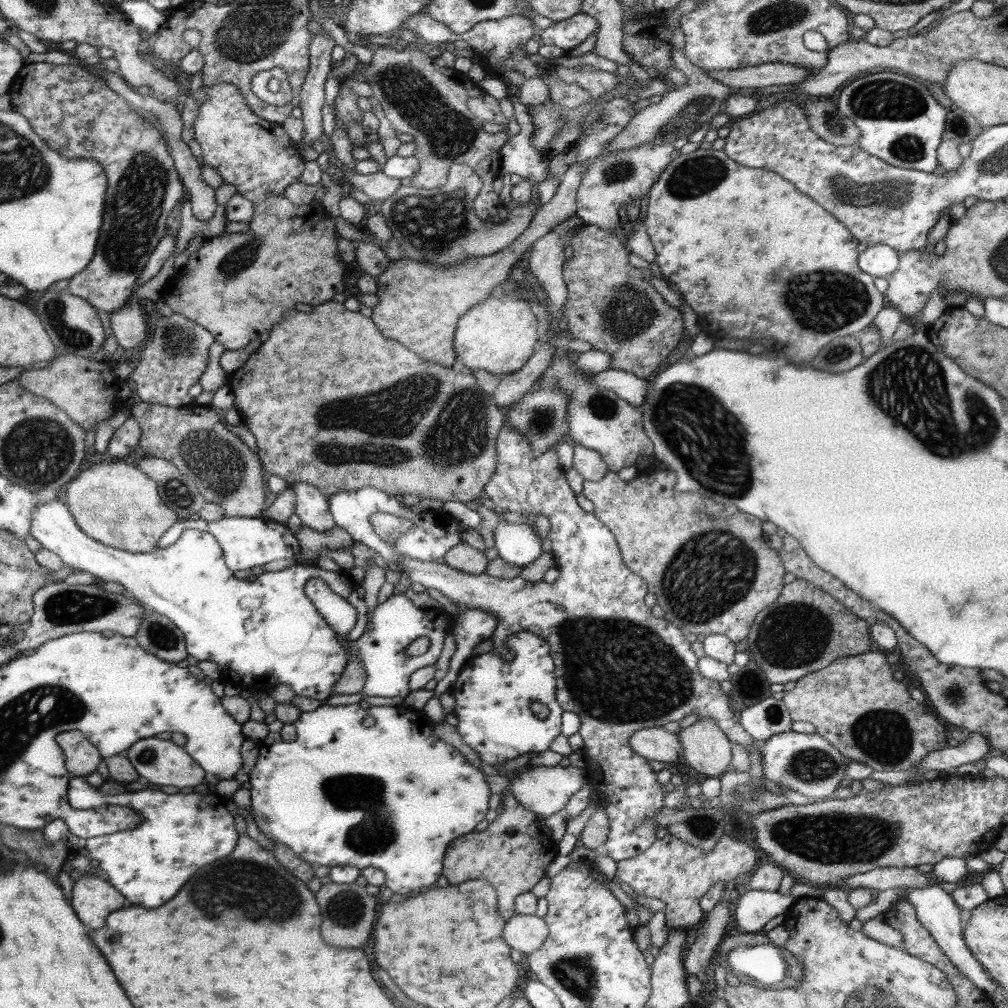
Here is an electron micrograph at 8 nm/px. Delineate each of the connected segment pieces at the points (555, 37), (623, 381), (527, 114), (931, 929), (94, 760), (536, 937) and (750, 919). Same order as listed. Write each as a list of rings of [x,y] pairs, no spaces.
[[[580,11],[566,20],[554,22],[548,28],[542,29],[542,44],[559,46],[565,54],[569,54],[593,32],[598,34],[598,20]]]
[[[613,369],[592,373],[590,380],[594,382],[595,388],[610,390],[637,408],[645,402],[645,395],[649,386],[648,380],[638,378],[630,372]]]
[[[517,85],[509,86],[508,95],[521,130],[516,136],[509,135],[507,142],[500,148],[501,174],[518,174],[526,180],[535,180],[537,184],[542,184],[546,178],[550,178],[550,163],[549,158],[530,143],[535,131],[531,108],[520,102]]]
[[[934,885],[932,887],[905,889],[902,897],[906,897],[914,905],[920,924],[932,935],[940,951],[952,962],[952,965],[956,966],[978,990],[982,990],[992,1000],[992,996],[999,986],[998,981],[992,976],[990,977],[990,973],[982,967],[982,964],[976,960],[965,944],[960,908],[954,902],[951,894],[947,894],[942,888]]]
[[[62,732],[57,734],[55,739],[65,757],[66,770],[74,777],[85,777],[96,772],[98,764],[104,759],[99,750],[94,748],[80,732]]]
[[[519,914],[506,920],[502,937],[508,946],[530,954],[542,947],[548,938],[548,923],[536,914]]]
[[[751,889],[733,903],[732,916],[738,928],[756,932],[763,930],[770,919],[788,912],[796,900],[792,895],[782,896],[779,892]]]

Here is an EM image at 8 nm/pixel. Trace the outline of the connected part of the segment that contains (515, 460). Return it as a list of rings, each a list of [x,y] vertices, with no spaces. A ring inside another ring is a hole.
[[[506,422],[504,426],[501,426],[500,432],[498,432],[498,436],[496,436],[496,452],[497,466],[494,475],[486,486],[484,486],[483,490],[485,490],[486,494],[488,494],[488,498],[492,500],[495,506],[502,508],[505,516],[508,516],[509,518],[517,520],[535,520],[538,514],[544,514],[544,516],[548,518],[550,528],[548,528],[545,545],[554,555],[554,566],[556,566],[558,572],[560,572],[556,581],[554,583],[548,583],[544,580],[540,580],[536,583],[530,583],[530,581],[526,581],[526,579],[520,575],[512,579],[501,579],[490,576],[486,572],[479,575],[468,574],[461,570],[456,570],[446,563],[438,563],[436,560],[422,562],[422,560],[412,560],[412,558],[400,558],[396,564],[401,564],[403,566],[402,572],[408,574],[410,582],[420,582],[426,589],[435,588],[436,590],[439,590],[451,601],[456,602],[456,604],[462,604],[463,609],[473,609],[491,613],[498,621],[498,625],[496,625],[496,629],[494,629],[491,636],[492,644],[494,644],[492,651],[496,652],[496,654],[500,654],[500,658],[507,663],[512,662],[514,654],[516,653],[514,650],[510,650],[504,642],[504,639],[508,638],[512,633],[524,629],[542,637],[544,641],[548,641],[548,645],[550,645],[550,656],[555,664],[554,678],[556,679],[557,684],[558,704],[560,704],[564,711],[574,712],[574,714],[578,714],[580,717],[581,725],[578,729],[578,734],[582,736],[584,741],[582,752],[585,757],[584,768],[586,770],[586,778],[588,778],[592,790],[594,790],[596,796],[598,796],[598,804],[605,809],[605,812],[608,815],[609,831],[603,849],[608,856],[618,863],[622,860],[639,856],[642,852],[648,850],[648,848],[657,840],[657,836],[659,835],[659,825],[657,822],[653,822],[652,817],[659,811],[667,811],[664,806],[664,796],[666,796],[667,791],[664,788],[664,785],[658,783],[656,771],[651,770],[648,765],[644,764],[643,758],[631,750],[630,738],[634,732],[648,727],[662,727],[667,722],[676,722],[676,720],[681,721],[682,718],[688,716],[688,714],[696,713],[700,719],[712,717],[712,719],[716,721],[716,725],[718,725],[718,727],[722,729],[722,732],[724,732],[728,739],[730,739],[730,742],[741,744],[746,752],[750,752],[749,748],[754,740],[752,740],[752,736],[742,728],[740,720],[736,718],[736,714],[732,711],[733,706],[728,700],[728,695],[720,689],[719,683],[716,682],[716,680],[702,676],[702,673],[700,673],[698,668],[699,659],[696,657],[694,651],[692,651],[692,648],[690,647],[691,643],[685,639],[685,632],[678,628],[678,626],[674,626],[672,622],[668,622],[668,620],[664,618],[657,618],[651,612],[651,608],[646,606],[644,596],[646,596],[647,593],[647,584],[645,583],[645,580],[640,577],[640,575],[632,572],[632,570],[628,568],[628,565],[624,564],[620,548],[618,548],[618,543],[616,542],[615,536],[610,532],[610,529],[602,523],[594,513],[584,511],[576,502],[576,494],[574,494],[570,486],[568,486],[565,477],[566,472],[561,469],[559,464],[556,446],[552,446],[550,451],[542,452],[540,456],[534,456],[528,438],[526,438],[524,434],[514,430],[514,428]]]

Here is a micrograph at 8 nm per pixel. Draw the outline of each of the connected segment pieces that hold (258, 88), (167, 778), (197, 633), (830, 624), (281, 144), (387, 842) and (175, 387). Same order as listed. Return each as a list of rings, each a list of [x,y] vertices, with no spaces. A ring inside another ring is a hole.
[[[282,68],[261,70],[251,78],[251,89],[256,97],[269,105],[286,106],[292,101],[292,87]]]
[[[148,737],[140,739],[136,744],[124,752],[124,756],[130,760],[130,764],[136,768],[136,772],[150,782],[150,784],[162,784],[162,786],[196,786],[202,782],[205,776],[202,767],[189,755],[187,747],[174,744],[170,739]]]
[[[62,498],[60,500],[54,500],[51,502],[38,503],[34,509],[32,509],[32,519],[30,519],[30,535],[32,535],[38,542],[40,542],[42,548],[48,549],[54,553],[56,553],[63,564],[66,566],[72,567],[75,571],[84,571],[90,572],[93,576],[98,576],[98,578],[102,578],[102,580],[106,580],[109,583],[120,583],[122,587],[125,588],[124,594],[129,597],[135,598],[139,603],[142,603],[145,607],[152,610],[152,612],[160,614],[168,620],[172,621],[182,632],[185,638],[185,648],[186,652],[190,654],[190,656],[194,656],[199,661],[203,660],[212,660],[212,662],[216,662],[218,666],[221,667],[221,676],[224,679],[225,683],[236,684],[239,688],[250,688],[253,691],[264,690],[269,691],[276,687],[278,684],[288,684],[292,687],[292,691],[294,694],[300,696],[307,696],[315,698],[316,700],[326,700],[333,696],[332,687],[334,687],[334,683],[342,677],[342,671],[346,668],[346,664],[348,664],[348,646],[344,644],[344,640],[340,640],[338,636],[336,636],[336,632],[326,624],[320,614],[315,610],[315,606],[313,602],[306,596],[304,586],[308,580],[312,578],[320,578],[328,588],[332,588],[332,592],[337,594],[338,596],[342,596],[344,600],[347,600],[353,608],[356,610],[357,621],[355,622],[354,628],[348,634],[348,641],[354,641],[362,634],[364,634],[365,628],[367,627],[368,621],[368,612],[366,603],[364,600],[358,597],[357,586],[358,583],[354,582],[348,572],[344,570],[340,570],[338,572],[330,572],[322,570],[313,565],[306,565],[304,563],[296,563],[296,565],[290,566],[280,571],[275,572],[264,572],[261,575],[258,575],[252,579],[238,579],[234,577],[233,572],[228,570],[228,566],[226,566],[226,562],[224,562],[222,548],[220,548],[220,544],[216,542],[216,538],[212,536],[212,534],[208,534],[208,532],[204,532],[204,530],[198,528],[190,528],[186,529],[180,535],[180,538],[173,544],[166,548],[156,547],[152,552],[149,553],[141,553],[141,552],[126,552],[125,550],[120,550],[118,548],[108,548],[108,546],[104,546],[104,544],[100,544],[100,542],[96,542],[93,538],[90,538],[88,534],[84,534],[78,524],[76,524],[76,520],[72,514],[70,514],[70,510],[67,507],[67,504],[62,503]]]
[[[802,579],[784,584],[778,599],[757,614],[744,643],[770,684],[797,681],[837,658],[864,654],[872,648],[869,625],[864,620],[842,607],[828,592]]]
[[[220,82],[201,90],[208,97],[199,106],[192,141],[202,151],[201,162],[212,165],[224,183],[233,184],[240,195],[254,204],[270,195],[283,196],[287,186],[300,180],[306,161],[281,123],[268,122],[256,115],[242,91],[232,83]]]
[[[359,703],[340,706],[320,705],[312,711],[301,712],[300,717],[293,722],[297,732],[296,739],[282,741],[278,739],[278,735],[270,733],[267,740],[258,743],[260,748],[258,759],[254,769],[250,771],[250,779],[247,784],[251,794],[251,814],[254,823],[271,842],[286,846],[293,850],[296,856],[306,862],[312,862],[316,867],[346,865],[358,869],[379,868],[385,875],[384,887],[401,895],[412,895],[413,892],[418,892],[420,889],[436,886],[438,879],[443,876],[442,859],[444,859],[446,848],[452,840],[458,839],[467,832],[475,831],[478,823],[485,819],[492,792],[482,772],[476,772],[468,762],[464,762],[460,752],[454,752],[454,748],[450,748],[448,744],[442,744],[442,740],[438,740],[432,734],[430,724],[434,723],[422,711],[412,710],[404,704],[395,707],[372,706],[367,709],[360,707]]]
[[[174,310],[172,315],[156,315],[152,338],[142,350],[138,358],[138,366],[134,368],[128,380],[133,385],[136,400],[166,404],[170,407],[182,407],[194,403],[188,390],[190,386],[198,384],[199,377],[208,368],[209,348],[214,342],[215,338],[206,328]]]

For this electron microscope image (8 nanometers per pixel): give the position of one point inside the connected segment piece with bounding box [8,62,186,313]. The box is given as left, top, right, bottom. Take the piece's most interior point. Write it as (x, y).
(76, 112)

